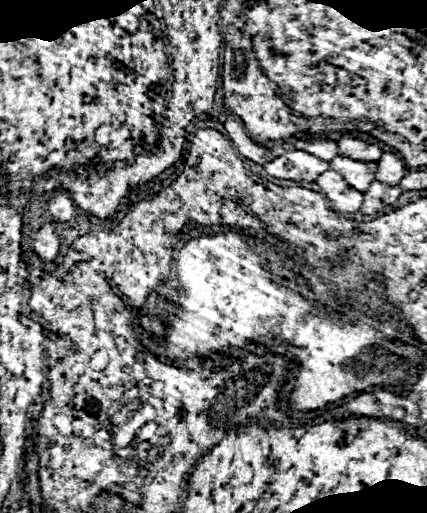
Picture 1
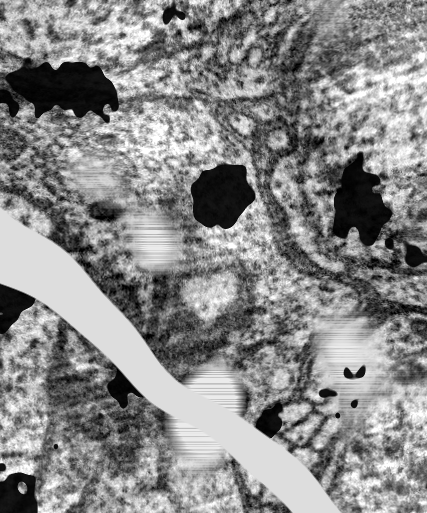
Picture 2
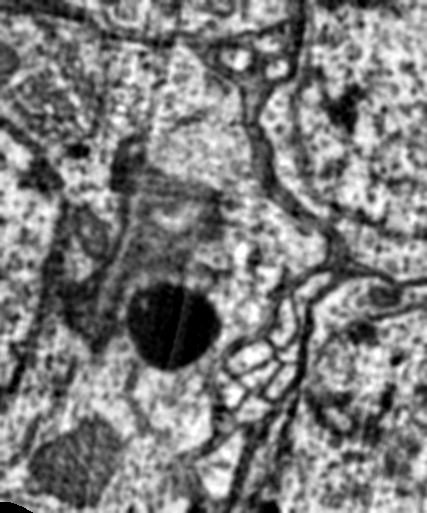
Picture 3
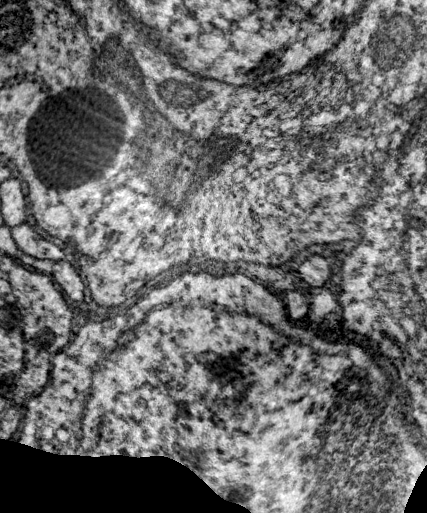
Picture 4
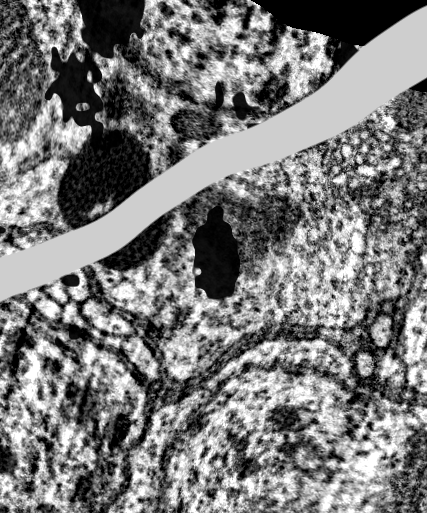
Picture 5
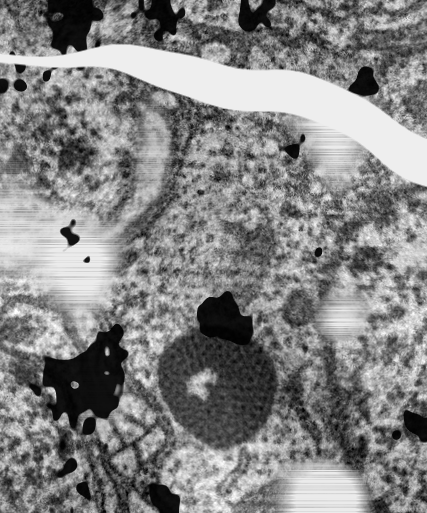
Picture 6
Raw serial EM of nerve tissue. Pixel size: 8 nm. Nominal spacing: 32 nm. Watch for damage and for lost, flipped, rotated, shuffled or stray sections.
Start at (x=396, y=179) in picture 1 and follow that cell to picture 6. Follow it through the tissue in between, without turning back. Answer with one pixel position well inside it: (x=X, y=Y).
(x=126, y=463)

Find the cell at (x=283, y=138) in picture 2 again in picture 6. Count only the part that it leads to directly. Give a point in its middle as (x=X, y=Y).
(x=165, y=100)

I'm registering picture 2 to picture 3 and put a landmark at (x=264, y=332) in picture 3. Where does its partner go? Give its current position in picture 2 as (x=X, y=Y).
(x=296, y=392)

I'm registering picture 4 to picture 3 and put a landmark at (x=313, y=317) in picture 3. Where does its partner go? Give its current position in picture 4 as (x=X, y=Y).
(x=36, y=275)

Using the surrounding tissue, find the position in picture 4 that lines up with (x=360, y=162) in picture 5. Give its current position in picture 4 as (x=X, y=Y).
(x=322, y=109)

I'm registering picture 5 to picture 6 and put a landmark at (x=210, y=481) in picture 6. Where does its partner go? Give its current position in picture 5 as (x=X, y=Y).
(x=26, y=181)

